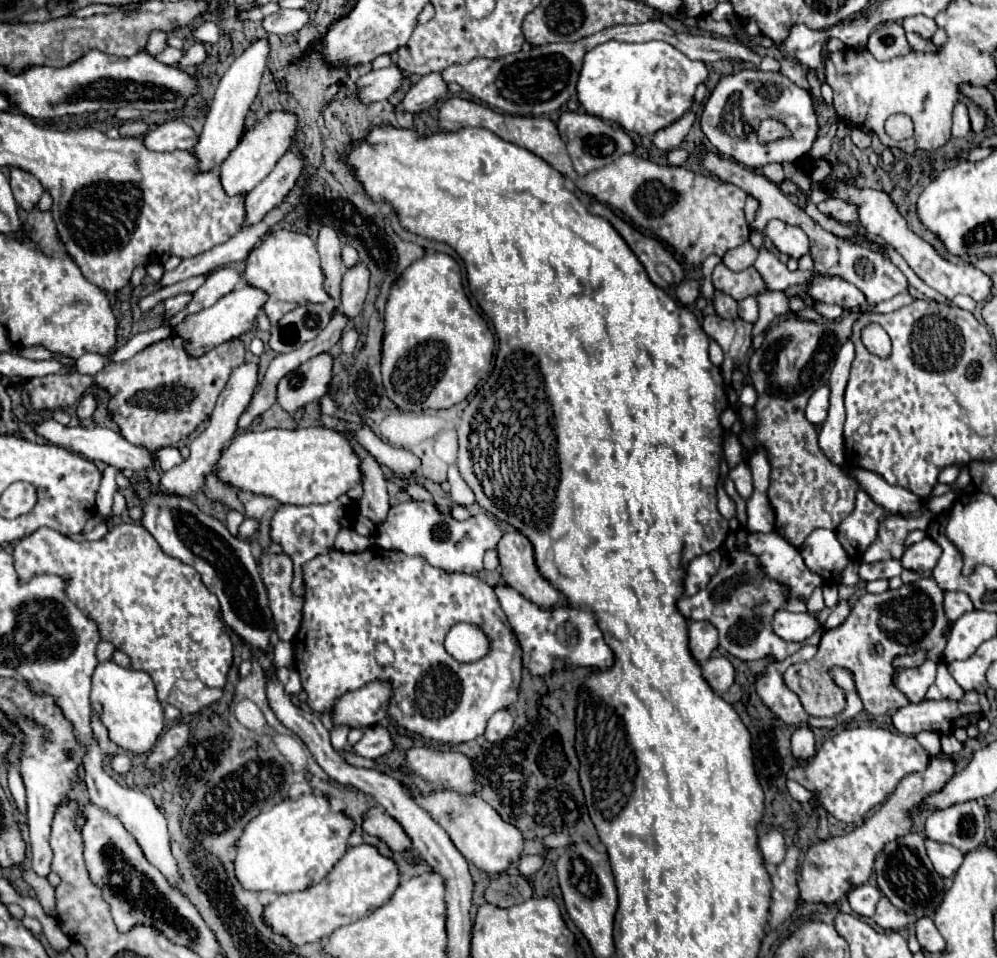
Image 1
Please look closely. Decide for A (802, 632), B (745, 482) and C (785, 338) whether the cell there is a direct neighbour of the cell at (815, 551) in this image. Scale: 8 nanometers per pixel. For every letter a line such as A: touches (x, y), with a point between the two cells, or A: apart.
A: apart
B: apart
C: touches (812, 531)

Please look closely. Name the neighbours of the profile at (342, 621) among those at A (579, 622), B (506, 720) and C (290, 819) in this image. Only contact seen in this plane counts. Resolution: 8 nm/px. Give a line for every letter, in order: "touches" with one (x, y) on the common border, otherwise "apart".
A: touches (509, 624)
B: touches (490, 717)
C: apart

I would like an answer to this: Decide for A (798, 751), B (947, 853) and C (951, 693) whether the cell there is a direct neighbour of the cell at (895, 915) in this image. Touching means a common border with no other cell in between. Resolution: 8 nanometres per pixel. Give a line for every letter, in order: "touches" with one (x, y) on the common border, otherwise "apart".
A: apart
B: apart
C: apart

